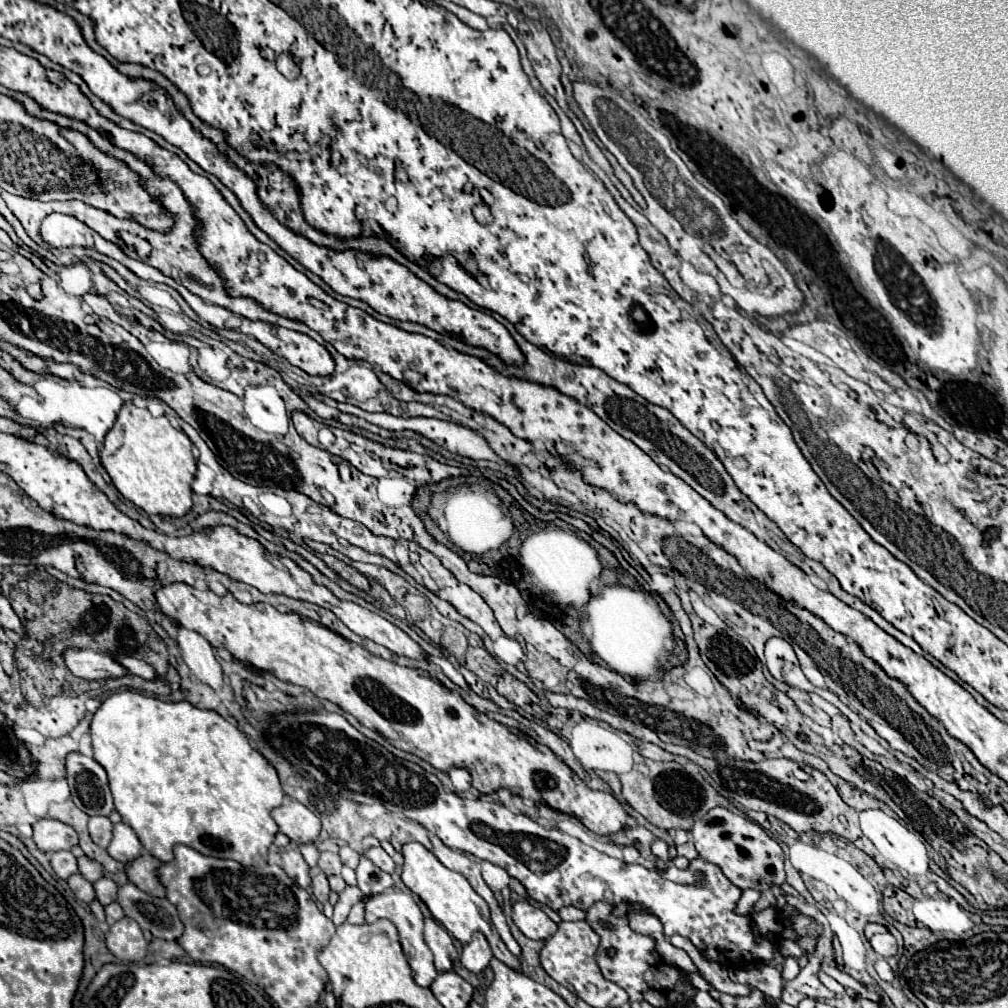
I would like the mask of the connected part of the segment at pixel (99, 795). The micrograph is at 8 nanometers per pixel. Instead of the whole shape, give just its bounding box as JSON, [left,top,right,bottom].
[67,753,115,815]

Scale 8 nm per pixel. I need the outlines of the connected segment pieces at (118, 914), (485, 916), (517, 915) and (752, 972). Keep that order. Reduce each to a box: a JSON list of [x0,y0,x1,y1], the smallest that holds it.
[[105,903,125,925],[401,843,521,971],[513,901,557,939],[729,965,783,1001]]

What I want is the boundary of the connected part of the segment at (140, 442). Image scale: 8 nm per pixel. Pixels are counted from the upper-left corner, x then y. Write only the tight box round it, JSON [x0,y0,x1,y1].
[101,401,195,517]

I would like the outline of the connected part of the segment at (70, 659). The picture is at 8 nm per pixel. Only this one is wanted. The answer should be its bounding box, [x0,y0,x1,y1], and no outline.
[63,649,129,681]

